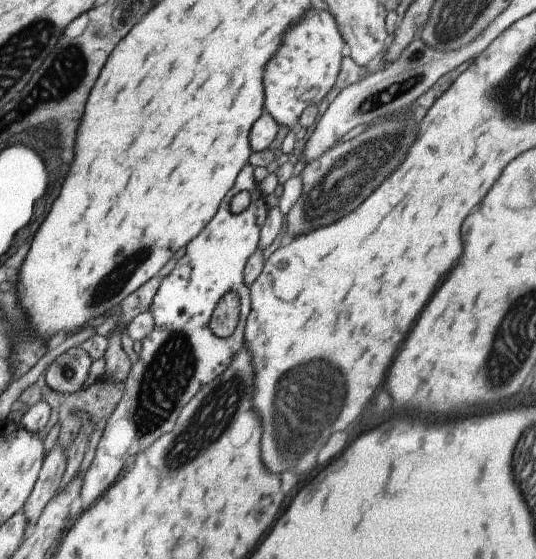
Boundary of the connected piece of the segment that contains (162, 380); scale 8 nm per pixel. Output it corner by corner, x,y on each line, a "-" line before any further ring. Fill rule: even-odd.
249,163
243,166
230,189
230,193
223,198
215,217
197,237
194,237
186,245
185,255
178,259
174,269
162,278
149,309
154,317
153,331
142,341
139,360
131,366
124,383
125,391
121,401
106,421
94,459
82,479
80,497
77,501
75,513
83,513
88,510
121,477
125,470
125,461
129,457
135,457
138,453
143,452
143,449
147,449
163,433
169,433
175,427
175,421
177,421
181,409
187,405
189,399
203,385
207,385
211,379
221,375
231,365
235,354
242,349
244,327
251,311
250,288
244,282
244,267
249,257
258,248
260,231
269,210
265,201
266,196
261,192
259,183
255,181
253,176
254,168
-
240,191
249,191
251,200
249,206
243,212
233,214
229,210
229,203
233,196
-
229,292
235,292
239,297
240,318
235,331
229,337
220,338
212,332
210,319
217,302

